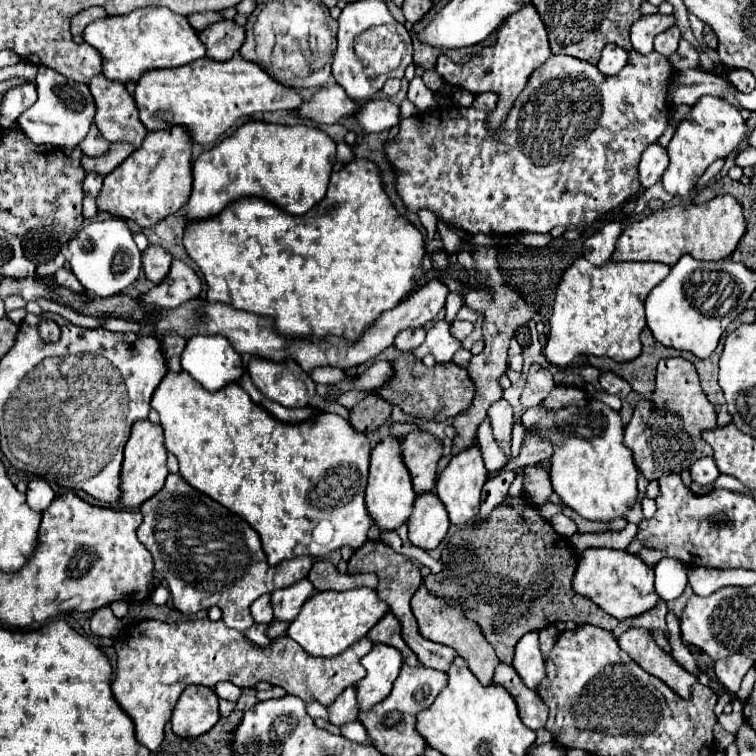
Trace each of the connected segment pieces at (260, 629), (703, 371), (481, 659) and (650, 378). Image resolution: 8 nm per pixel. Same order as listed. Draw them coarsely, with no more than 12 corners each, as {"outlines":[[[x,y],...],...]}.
{"outlines":[[[255,623],[245,637],[253,643],[267,647],[271,643],[269,625]],[[699,359],[697,365],[701,387],[717,411],[717,425],[731,423],[725,409],[725,397],[717,383],[717,361]],[[423,585],[411,599],[419,631],[447,645],[489,685],[499,663],[481,627]],[[645,327],[643,353],[627,363],[595,357],[589,365],[611,369],[637,393],[655,389],[657,361],[677,349],[657,343]]]}

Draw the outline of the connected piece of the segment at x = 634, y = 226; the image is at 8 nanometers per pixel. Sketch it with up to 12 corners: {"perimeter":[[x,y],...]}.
{"perimeter":[[735,197],[659,209],[627,225],[613,261],[731,257]]}

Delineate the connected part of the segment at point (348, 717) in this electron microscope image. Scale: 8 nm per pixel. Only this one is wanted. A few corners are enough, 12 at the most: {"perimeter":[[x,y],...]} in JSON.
{"perimeter":[[355,687],[345,689],[329,707],[329,721],[345,725],[357,719]]}

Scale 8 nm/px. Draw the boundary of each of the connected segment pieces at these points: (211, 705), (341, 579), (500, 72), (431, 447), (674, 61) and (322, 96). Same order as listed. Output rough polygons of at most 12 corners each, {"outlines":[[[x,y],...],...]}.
{"outlines":[[[187,687],[173,711],[179,737],[199,737],[219,721],[219,697]],[[315,561],[309,581],[319,591],[377,587],[373,573],[339,573]],[[525,5],[457,65],[435,69],[473,95],[513,103],[529,75],[551,57],[537,9]],[[425,431],[401,439],[413,489],[431,491],[443,443]],[[681,41],[677,55],[669,57],[675,69],[701,69],[699,53]],[[339,85],[323,87],[299,115],[337,123],[359,107]]]}

